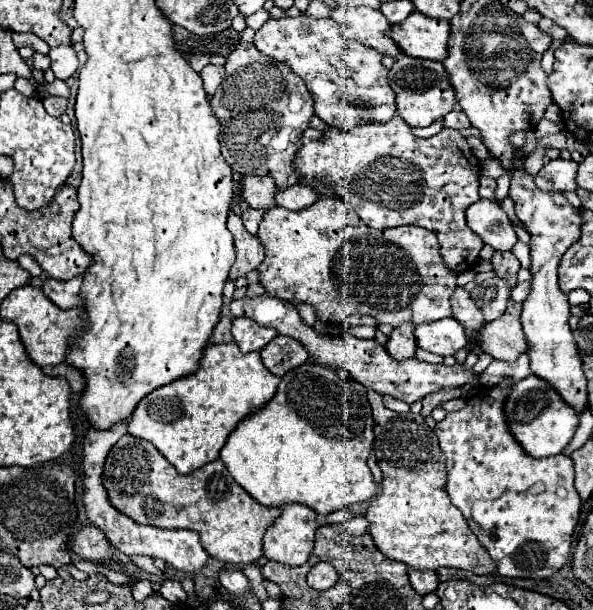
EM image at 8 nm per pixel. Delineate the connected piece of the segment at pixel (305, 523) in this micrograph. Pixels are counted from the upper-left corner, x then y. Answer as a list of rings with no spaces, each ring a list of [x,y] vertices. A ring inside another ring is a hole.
[[[284,504],[282,514],[264,534],[264,556],[288,566],[300,566],[308,560],[318,514],[304,504]]]

